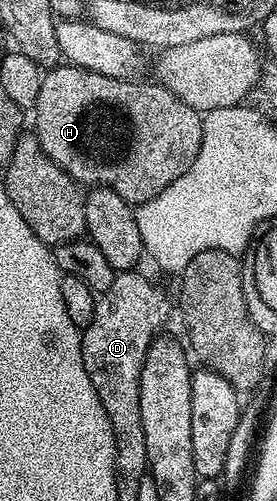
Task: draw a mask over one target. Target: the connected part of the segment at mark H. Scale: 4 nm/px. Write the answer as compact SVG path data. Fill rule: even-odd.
M57 65L42 76L40 97L32 109L33 134L38 143L79 185L93 189L111 187L124 201L132 205L146 203L156 197L176 177L184 177L196 161L202 144L202 115L192 105L184 105L176 93L172 93L157 81L142 83L132 79L113 79L104 73L92 73L83 67Z

